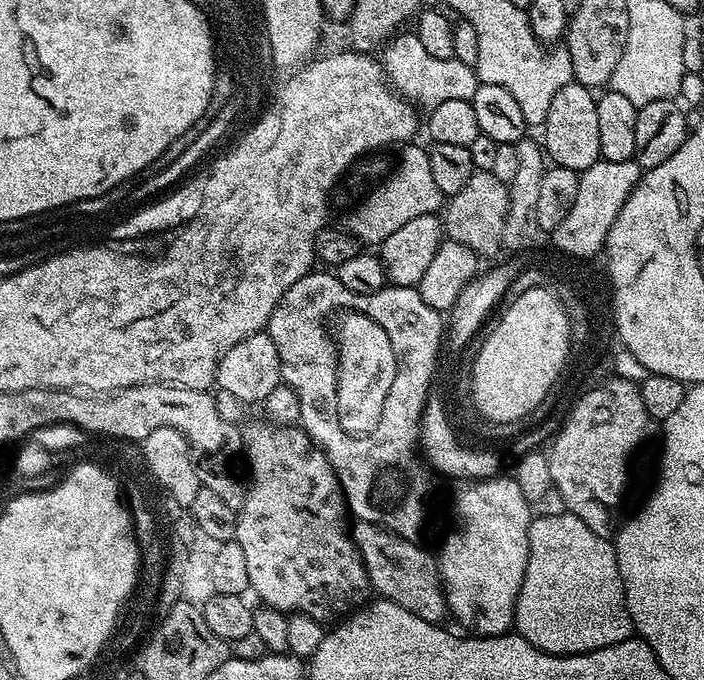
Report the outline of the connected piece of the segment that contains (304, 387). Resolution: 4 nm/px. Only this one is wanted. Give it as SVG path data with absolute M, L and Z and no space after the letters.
M393 284L391 286L385 286L382 290L378 290L374 294L369 296L359 296L354 294L350 290L345 288L336 288L336 293L334 293L334 298L331 299L330 303L327 305L329 309L336 310L351 310L354 312L360 312L362 315L368 315L374 322L378 322L378 325L382 326L382 329L386 330L386 335L390 338L390 344L394 350L394 358L397 359L397 373L394 374L394 384L390 387L389 394L386 395L385 410L382 412L381 421L378 422L378 426L373 430L372 433L368 434L367 437L354 436L352 434L346 433L340 426L337 416L337 372L338 372L338 348L337 345L330 339L326 340L322 336L321 330L312 325L306 324L306 319L310 318L314 314L314 310L310 307L305 309L295 309L295 310L281 310L275 311L274 314L268 319L267 334L272 337L274 341L274 346L277 346L278 356L280 360L280 368L286 368L286 364L300 364L300 384L294 382L291 384L291 388L295 390L299 398L299 410L300 418L299 425L304 432L310 433L310 424L318 424L322 428L334 428L334 438L332 440L317 440L315 442L316 446L327 455L328 461L334 465L339 464L339 462L346 463L347 472L341 471L339 473L340 487L344 490L344 496L346 503L350 509L351 515L355 517L357 521L364 521L366 523L379 524L383 528L387 528L390 532L395 532L397 535L401 536L402 539L408 539L415 541L418 534L424 528L424 523L428 520L428 495L432 492L432 478L434 478L433 473L430 471L428 464L424 462L423 459L418 455L418 445L420 442L420 421L423 418L423 408L426 406L428 392L432 388L433 377L438 371L438 365L436 365L436 359L440 356L440 346L442 350L442 345L445 343L445 331L446 331L446 320L445 317L438 310L434 310L430 306L426 306L426 302L422 302L422 294L420 293L419 287L407 288L406 286L398 286Z

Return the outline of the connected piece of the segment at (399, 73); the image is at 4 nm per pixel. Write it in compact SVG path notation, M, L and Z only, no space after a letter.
M408 30L399 31L382 49L379 55L381 68L384 71L385 79L391 87L397 90L399 95L417 107L424 107L425 111L432 111L444 102L448 102L455 98L458 101L472 100L474 90L477 89L479 80L476 76L475 69L466 63L458 62L455 57L450 59L433 58L423 48L422 42L419 41L415 31Z

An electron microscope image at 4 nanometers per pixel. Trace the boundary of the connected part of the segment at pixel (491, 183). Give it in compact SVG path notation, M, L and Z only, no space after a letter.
M476 172L447 201L442 212L442 232L447 239L454 242L462 242L462 246L470 246L477 256L487 258L496 251L501 251L506 230L506 210L510 206L508 197L508 185L498 182L492 172Z

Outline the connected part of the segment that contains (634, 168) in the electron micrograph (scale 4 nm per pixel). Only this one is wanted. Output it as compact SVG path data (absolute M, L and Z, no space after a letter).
M635 159L626 162L598 161L585 172L580 173L578 198L574 198L574 206L570 206L570 214L562 218L562 222L551 233L561 248L577 255L599 257L604 252L604 244L610 234L610 226L614 226L614 218L618 218L618 210L626 202L626 198L636 188L642 169L637 166Z

